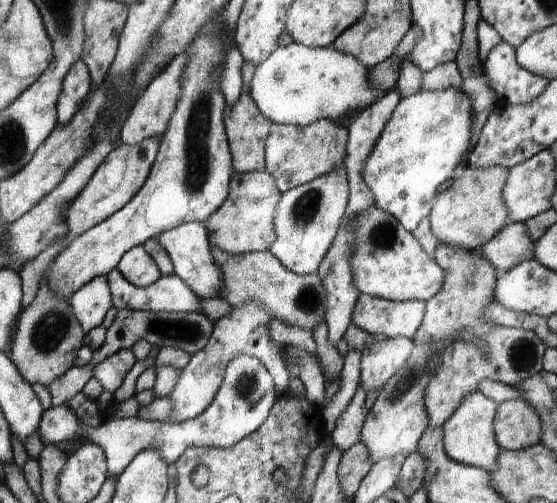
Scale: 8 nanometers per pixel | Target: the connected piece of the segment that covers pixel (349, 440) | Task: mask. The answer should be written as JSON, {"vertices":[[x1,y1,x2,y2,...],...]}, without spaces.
{"vertices":[[360,386,349,407,337,420,335,431,330,434,330,443,336,445,341,452,346,452,360,441,360,435,369,412,365,408,366,395,367,391]]}

